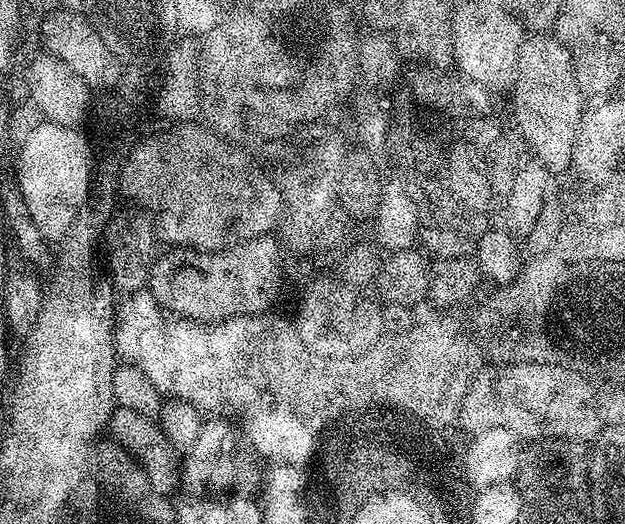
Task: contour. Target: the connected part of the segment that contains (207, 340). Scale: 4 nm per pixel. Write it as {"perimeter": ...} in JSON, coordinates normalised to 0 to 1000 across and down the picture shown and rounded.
{"perimeter":[[[235,552],[211,557],[195,571],[200,573],[195,578],[192,573],[184,594],[181,628],[186,676],[192,683],[195,677],[205,698],[227,708],[259,758],[306,765],[306,773],[325,788],[374,784],[392,811],[389,830],[397,851],[416,874],[419,868],[424,876],[437,876],[430,880],[456,884],[462,891],[486,893],[486,884],[506,865],[507,844],[520,813],[557,784],[584,788],[590,784],[589,777],[622,775],[630,777],[630,786],[646,788],[662,802],[675,800],[674,807],[680,811],[730,809],[734,773],[741,773],[741,758],[747,758],[747,742],[754,742],[754,727],[766,706],[765,656],[754,645],[752,634],[744,634],[725,609],[669,615],[651,628],[651,635],[611,637],[608,651],[594,658],[587,674],[566,685],[531,685],[498,674],[498,666],[485,658],[485,643],[478,643],[475,618],[467,607],[419,597],[384,601],[330,620],[310,613],[278,613],[253,586],[248,567]]]}

